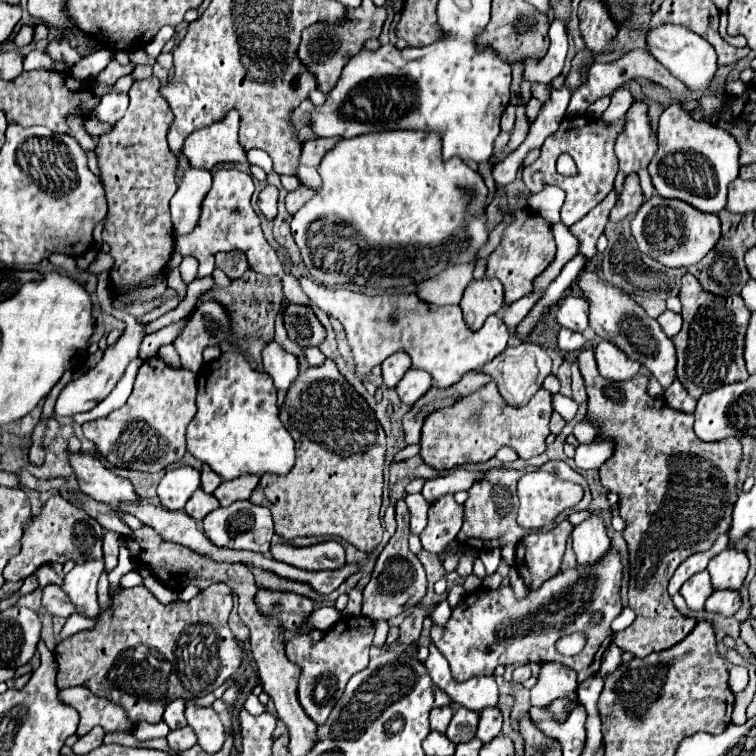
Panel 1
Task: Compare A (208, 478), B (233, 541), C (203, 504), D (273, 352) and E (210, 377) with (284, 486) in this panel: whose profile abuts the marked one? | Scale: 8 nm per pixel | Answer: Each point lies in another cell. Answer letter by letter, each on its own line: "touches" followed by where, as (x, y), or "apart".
A: apart
B: touches (268, 509)
C: apart
D: touches (293, 381)
E: touches (294, 448)

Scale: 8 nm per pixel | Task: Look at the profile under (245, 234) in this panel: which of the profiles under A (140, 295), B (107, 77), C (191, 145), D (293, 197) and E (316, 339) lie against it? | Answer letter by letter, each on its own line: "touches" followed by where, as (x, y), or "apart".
A: touches (174, 242)
B: apart
C: touches (221, 165)
D: apart
E: touches (297, 303)

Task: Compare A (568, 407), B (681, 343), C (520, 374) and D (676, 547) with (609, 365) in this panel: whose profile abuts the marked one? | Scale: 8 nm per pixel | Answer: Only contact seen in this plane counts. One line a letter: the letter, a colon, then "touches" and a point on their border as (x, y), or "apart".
A: apart
B: apart
C: apart
D: touches (605, 377)

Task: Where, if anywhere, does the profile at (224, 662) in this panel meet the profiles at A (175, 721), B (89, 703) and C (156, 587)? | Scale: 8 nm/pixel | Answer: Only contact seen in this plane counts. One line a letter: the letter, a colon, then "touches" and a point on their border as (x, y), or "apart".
A: touches (170, 702)
B: touches (102, 698)
C: touches (156, 597)

